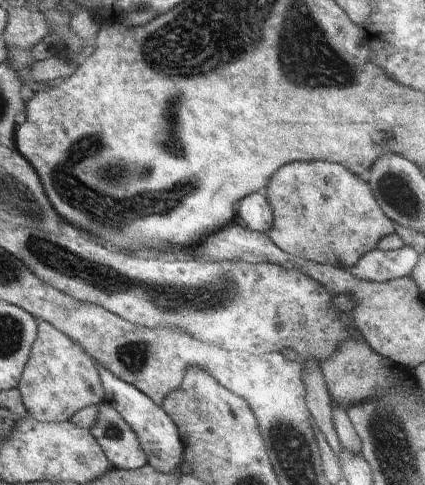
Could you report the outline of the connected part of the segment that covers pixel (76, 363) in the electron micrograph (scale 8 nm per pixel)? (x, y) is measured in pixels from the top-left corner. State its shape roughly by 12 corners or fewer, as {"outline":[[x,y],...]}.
{"outline":[[46,321],[18,391],[29,416],[102,404],[93,359]]}

